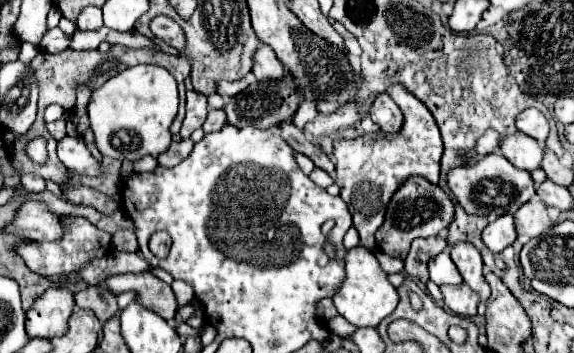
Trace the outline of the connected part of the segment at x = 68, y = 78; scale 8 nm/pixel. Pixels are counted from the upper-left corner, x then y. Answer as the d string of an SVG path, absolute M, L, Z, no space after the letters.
M113 46L109 54L99 54L97 50L87 50L87 52L65 50L59 54L39 50L39 54L31 60L31 66L39 78L39 104L41 104L41 108L50 104L61 104L65 110L75 108L75 90L79 84L87 82L87 74L95 74L97 86L101 86L111 76L115 76L121 70L135 66L135 64L159 64L159 66L163 66L165 70L169 70L175 76L175 80L179 82L179 88L189 74L189 62L183 60L183 56L169 56L169 54L159 52L155 48L133 50L133 48L125 48L125 46Z

